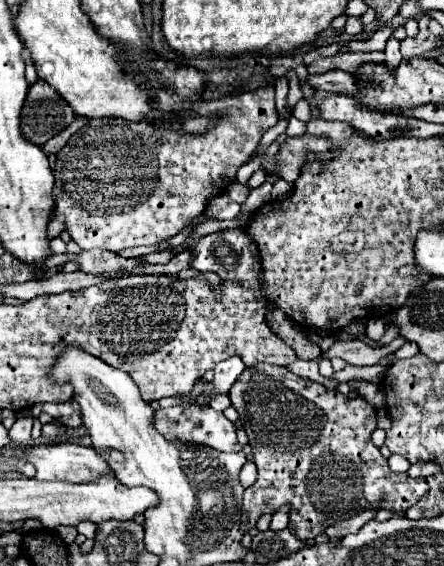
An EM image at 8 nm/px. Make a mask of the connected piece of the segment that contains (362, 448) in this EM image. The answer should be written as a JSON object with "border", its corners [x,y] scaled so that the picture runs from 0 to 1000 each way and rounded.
{"border":[[[581,641],[577,648],[554,652],[518,687],[523,719],[536,726],[545,754],[559,765],[581,829],[577,853],[550,867],[541,928],[550,942],[577,928],[586,910],[622,906],[631,896],[649,892],[649,935],[671,952],[703,959],[734,931],[788,917],[833,896],[847,903],[874,899],[910,906],[955,871],[964,871],[964,853],[955,846],[928,846],[914,836],[878,832],[874,811],[860,807],[833,776],[838,761],[847,758],[847,723],[824,705],[784,705],[721,677],[707,677],[707,684],[694,684],[694,677],[694,670],[644,655],[644,648]]]}

